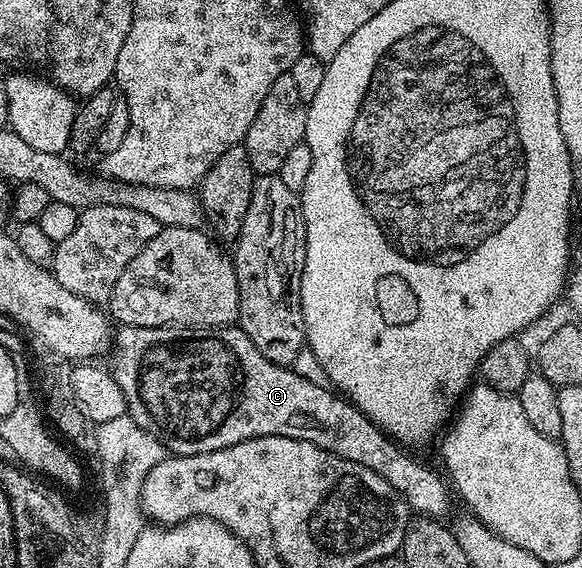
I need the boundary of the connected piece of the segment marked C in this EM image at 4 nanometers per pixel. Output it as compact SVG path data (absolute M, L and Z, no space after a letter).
M124 324L114 333L113 351L109 359L117 386L125 390L127 415L137 422L137 426L141 426L141 430L149 430L149 434L153 434L153 438L157 438L168 453L177 456L205 454L258 436L304 440L313 442L313 446L321 446L321 450L331 452L337 458L357 462L373 470L373 474L381 474L381 478L385 478L393 490L400 492L408 509L420 517L443 518L451 508L453 492L442 475L439 477L429 465L414 460L406 447L400 446L381 431L350 400L336 394L330 387L322 388L298 376L291 372L295 370L290 367L269 362L269 358L265 358L265 354L253 346L249 334L245 334L238 326L146 328Z

